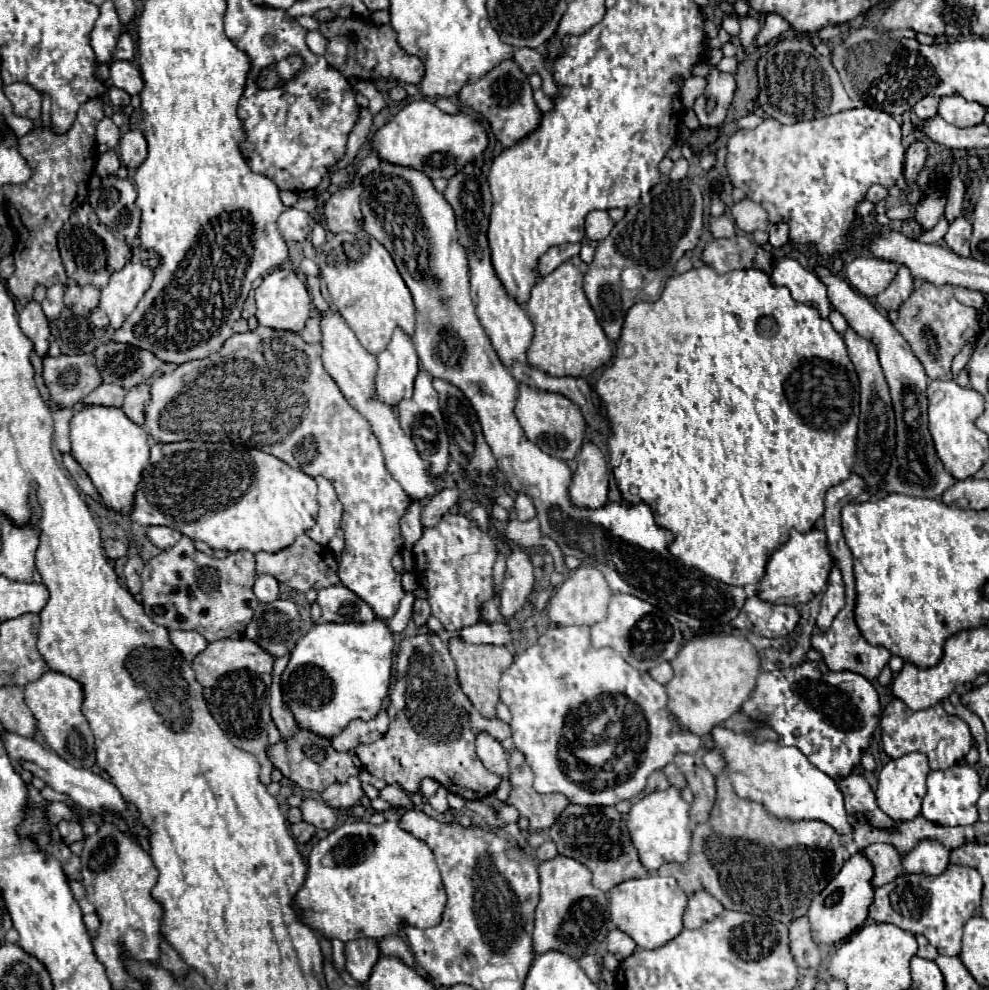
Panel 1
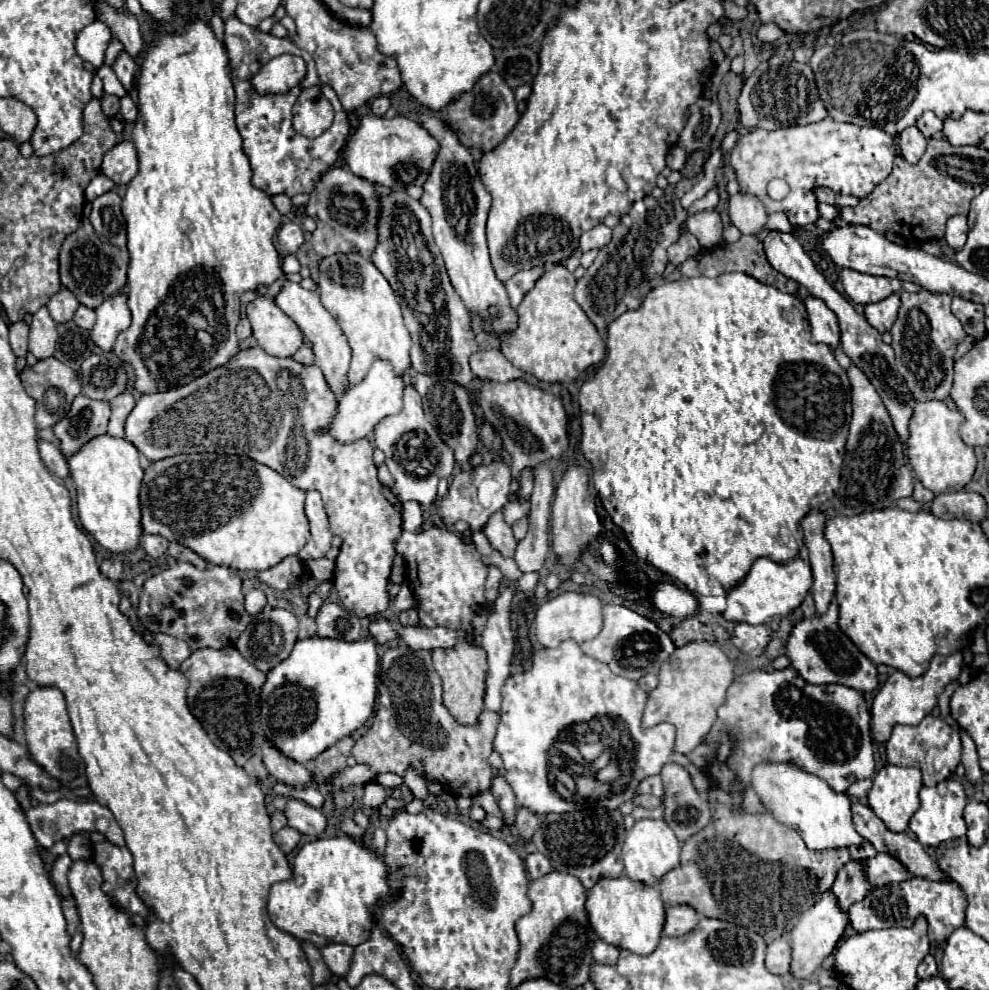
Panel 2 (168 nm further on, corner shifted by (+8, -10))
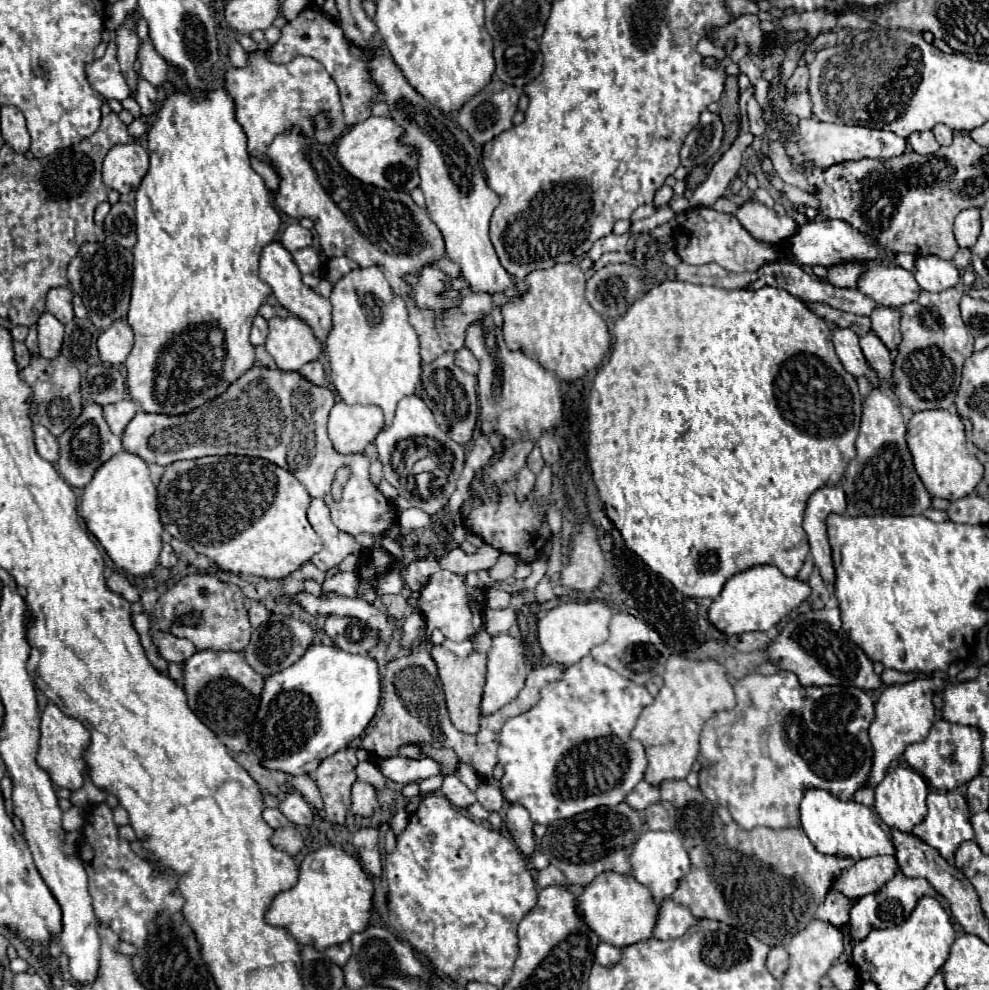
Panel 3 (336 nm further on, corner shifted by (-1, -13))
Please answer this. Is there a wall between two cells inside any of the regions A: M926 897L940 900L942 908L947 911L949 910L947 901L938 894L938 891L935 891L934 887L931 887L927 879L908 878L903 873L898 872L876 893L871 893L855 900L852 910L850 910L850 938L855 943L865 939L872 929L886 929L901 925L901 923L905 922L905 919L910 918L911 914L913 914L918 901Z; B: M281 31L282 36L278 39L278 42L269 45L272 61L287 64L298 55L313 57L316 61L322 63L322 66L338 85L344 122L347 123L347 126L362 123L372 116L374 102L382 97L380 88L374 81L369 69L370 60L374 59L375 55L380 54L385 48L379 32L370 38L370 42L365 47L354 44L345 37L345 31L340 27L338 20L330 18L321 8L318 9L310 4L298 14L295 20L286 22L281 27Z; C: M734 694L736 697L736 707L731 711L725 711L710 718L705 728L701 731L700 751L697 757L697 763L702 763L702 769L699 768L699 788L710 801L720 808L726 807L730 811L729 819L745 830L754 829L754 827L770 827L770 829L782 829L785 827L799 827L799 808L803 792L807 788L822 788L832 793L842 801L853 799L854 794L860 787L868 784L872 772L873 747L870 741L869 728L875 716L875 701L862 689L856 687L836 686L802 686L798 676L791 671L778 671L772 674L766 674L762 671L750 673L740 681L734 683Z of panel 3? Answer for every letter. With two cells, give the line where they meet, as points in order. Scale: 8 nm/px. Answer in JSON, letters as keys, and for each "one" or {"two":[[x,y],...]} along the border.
{"A":"one","B":"one","C":"one"}

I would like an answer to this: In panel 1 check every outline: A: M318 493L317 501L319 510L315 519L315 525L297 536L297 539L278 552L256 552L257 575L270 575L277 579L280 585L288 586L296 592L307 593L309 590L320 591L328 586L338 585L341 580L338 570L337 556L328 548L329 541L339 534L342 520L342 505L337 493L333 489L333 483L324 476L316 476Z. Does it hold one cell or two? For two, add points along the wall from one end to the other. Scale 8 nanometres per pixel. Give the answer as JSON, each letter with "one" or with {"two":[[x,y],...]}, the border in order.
{"A":{"two":[[308,533],[312,539],[327,546]]}}

